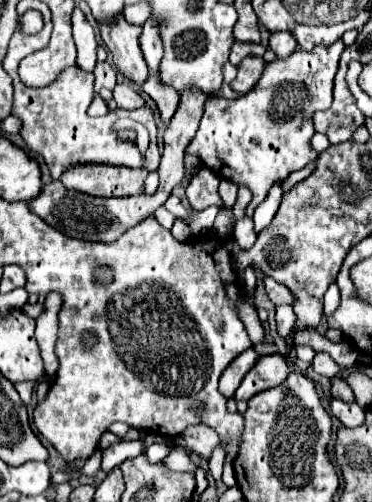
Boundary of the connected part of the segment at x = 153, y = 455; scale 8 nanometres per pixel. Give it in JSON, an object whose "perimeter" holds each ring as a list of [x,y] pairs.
{"perimeter":[[[172,441],[168,442],[168,445],[153,443],[147,448],[145,454],[151,463],[157,463],[162,461],[170,453],[173,446],[174,442]]]}

